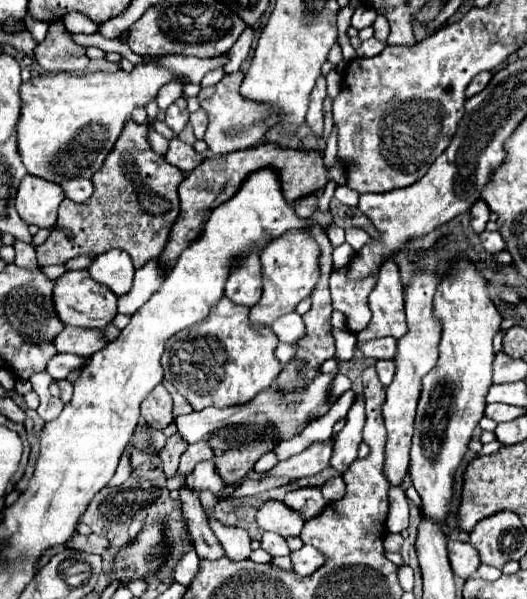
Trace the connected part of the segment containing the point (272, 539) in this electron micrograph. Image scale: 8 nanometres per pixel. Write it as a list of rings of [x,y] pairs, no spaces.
[[[263,533],[261,537],[261,549],[265,549],[269,555],[289,555],[289,547],[287,547],[287,541],[283,537],[279,537],[277,533]]]

